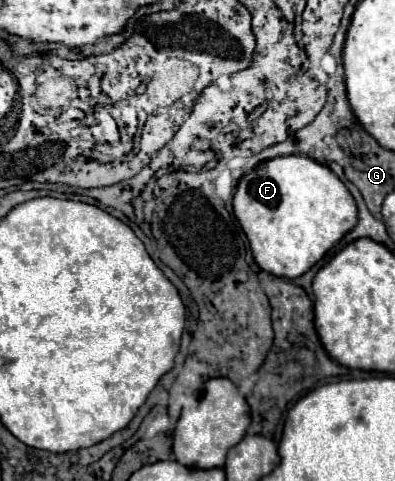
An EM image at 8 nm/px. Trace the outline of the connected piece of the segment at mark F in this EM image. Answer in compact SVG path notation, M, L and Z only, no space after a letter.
M302 154L266 160L244 174L232 208L250 242L254 262L282 278L298 278L308 272L358 220L356 202L342 180L326 164Z

